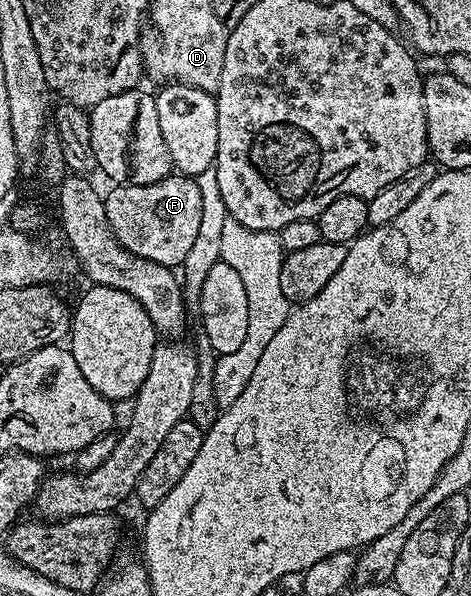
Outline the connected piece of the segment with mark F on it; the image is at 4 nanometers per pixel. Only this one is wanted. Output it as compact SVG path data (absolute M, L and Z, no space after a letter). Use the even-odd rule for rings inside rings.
M171 174L167 179L148 183L147 186L131 186L130 184L114 185L105 197L105 213L109 228L115 238L131 254L145 258L164 268L176 269L193 252L197 239L202 239L199 230L201 223L201 192L194 177Z

